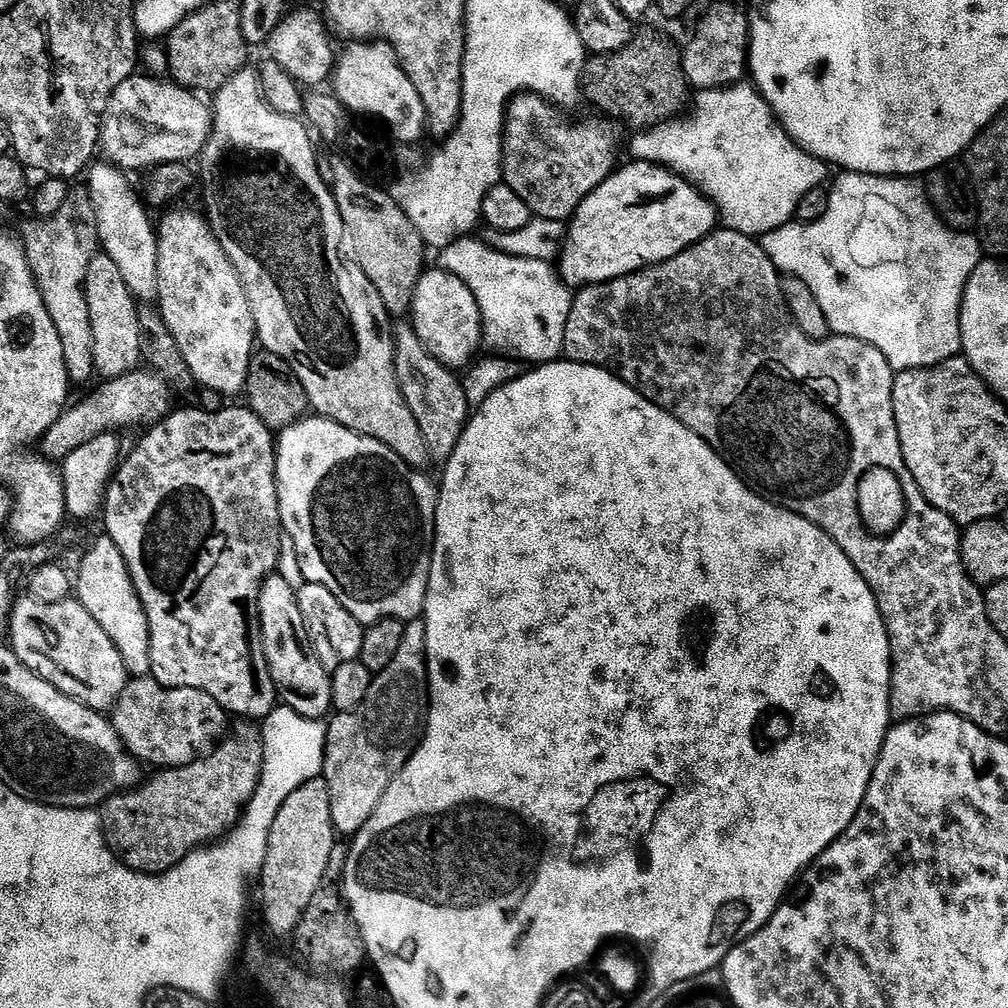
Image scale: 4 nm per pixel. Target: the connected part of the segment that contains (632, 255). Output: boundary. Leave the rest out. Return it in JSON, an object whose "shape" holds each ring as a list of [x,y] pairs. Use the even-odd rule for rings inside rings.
{"shape":[[[631,163],[617,167],[570,218],[564,249],[558,252],[558,275],[573,290],[666,262],[717,227],[716,207],[689,180],[658,164]]]}

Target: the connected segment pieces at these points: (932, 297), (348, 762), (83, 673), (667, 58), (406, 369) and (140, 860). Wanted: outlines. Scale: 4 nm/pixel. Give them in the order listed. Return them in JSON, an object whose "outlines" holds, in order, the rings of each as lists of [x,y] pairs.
{"outlines":[[[[844,172],[836,180],[836,185],[831,185],[828,193],[826,214],[809,224],[793,222],[784,224],[778,230],[759,237],[760,245],[774,262],[774,266],[784,276],[797,276],[810,286],[810,294],[818,298],[818,306],[822,306],[822,314],[826,314],[829,329],[837,336],[858,338],[870,346],[874,346],[886,358],[893,373],[908,372],[911,368],[933,368],[936,364],[959,356],[962,352],[962,337],[960,335],[961,302],[964,300],[965,286],[973,271],[982,259],[982,245],[975,235],[962,234],[950,230],[941,217],[937,216],[935,209],[929,204],[928,199],[916,186],[917,181],[909,177],[866,175],[861,172]]],[[[405,638],[390,666],[386,666],[386,670],[373,679],[372,690],[363,704],[352,712],[333,715],[328,724],[322,778],[328,783],[330,814],[341,837],[363,833],[366,822],[374,814],[378,802],[382,802],[390,782],[404,769],[422,735],[428,707],[428,666],[421,648],[419,639]]],[[[29,594],[17,595],[12,603],[12,612],[8,615],[6,631],[12,641],[10,647],[14,655],[36,676],[41,676],[50,686],[54,686],[62,694],[82,702],[86,707],[101,714],[115,708],[122,690],[130,679],[128,667],[122,662],[122,654],[118,654],[118,646],[110,642],[110,634],[90,618],[90,610],[82,606],[79,600],[67,598],[62,601],[43,604]]],[[[639,32],[633,35],[632,41],[622,50],[607,54],[596,54],[585,59],[582,73],[582,96],[590,103],[597,104],[609,117],[625,116],[636,130],[647,130],[653,124],[659,124],[669,118],[675,117],[681,111],[690,96],[690,85],[684,73],[684,62],[681,49],[676,48],[672,40],[659,36],[656,32]]],[[[413,337],[408,343],[399,343],[396,350],[396,378],[404,401],[410,406],[422,430],[428,457],[433,463],[447,463],[470,418],[470,407],[461,379],[455,376],[447,365],[429,354],[420,339]]],[[[236,736],[233,740],[227,740],[213,747],[207,754],[197,755],[196,759],[180,768],[163,769],[153,780],[146,781],[141,788],[136,788],[133,792],[128,790],[123,794],[112,795],[103,803],[104,841],[108,844],[109,850],[127,868],[149,874],[169,872],[191,852],[207,845],[209,841],[221,839],[235,825],[238,817],[252,801],[252,795],[256,793],[256,783],[260,780],[260,764],[264,761],[264,750],[257,741],[255,744],[248,736]]]]}

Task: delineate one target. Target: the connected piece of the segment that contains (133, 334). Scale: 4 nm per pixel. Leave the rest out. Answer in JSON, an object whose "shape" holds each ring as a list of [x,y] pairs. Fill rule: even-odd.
{"shape":[[[97,254],[86,270],[84,293],[90,310],[90,334],[92,335],[92,368],[101,372],[101,377],[125,376],[142,360],[142,329],[140,308],[126,281],[120,276],[113,278],[118,270],[114,258]]]}

